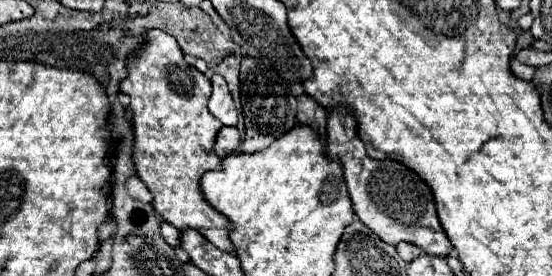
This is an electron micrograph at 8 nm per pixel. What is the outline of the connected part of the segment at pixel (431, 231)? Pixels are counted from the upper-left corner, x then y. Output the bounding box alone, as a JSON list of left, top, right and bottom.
[327,107,455,257]

